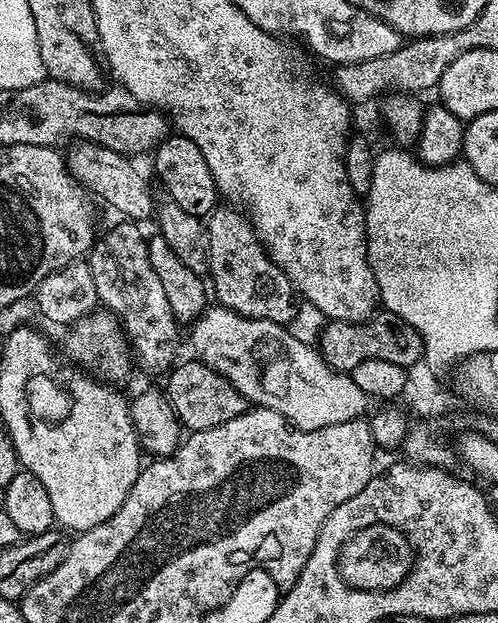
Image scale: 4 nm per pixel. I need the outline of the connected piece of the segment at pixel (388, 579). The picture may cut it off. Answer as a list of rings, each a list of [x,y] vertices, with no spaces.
[[[380,522],[353,533],[338,554],[343,581],[352,589],[368,592],[384,592],[400,585],[408,577],[414,561],[415,550],[408,537],[400,529]]]

